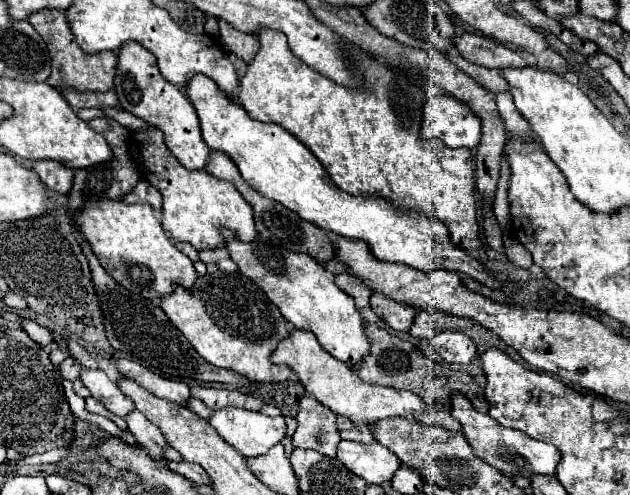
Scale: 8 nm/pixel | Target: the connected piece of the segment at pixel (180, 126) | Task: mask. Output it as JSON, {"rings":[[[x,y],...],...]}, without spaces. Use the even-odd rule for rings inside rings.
{"rings":[[[136,42],[122,44],[118,50],[114,90],[118,94],[120,106],[126,112],[142,118],[144,122],[148,122],[148,124],[152,124],[164,132],[164,144],[178,158],[178,162],[184,168],[204,170],[204,166],[208,162],[210,148],[202,140],[196,110],[194,110],[192,102],[188,100],[188,96],[160,74],[160,70],[156,68],[156,58],[152,52],[148,52],[144,46],[140,46]]]}

